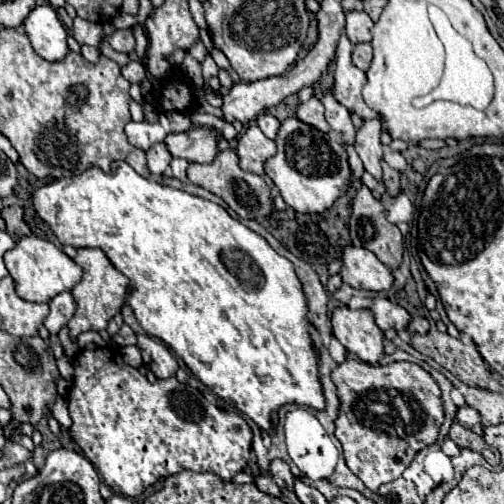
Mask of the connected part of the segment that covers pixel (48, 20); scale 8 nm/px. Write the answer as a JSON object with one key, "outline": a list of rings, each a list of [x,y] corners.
{"outline":[[[36,5],[28,13],[24,29],[30,37],[34,51],[40,57],[44,57],[46,61],[62,61],[66,57],[68,33],[50,5]]]}

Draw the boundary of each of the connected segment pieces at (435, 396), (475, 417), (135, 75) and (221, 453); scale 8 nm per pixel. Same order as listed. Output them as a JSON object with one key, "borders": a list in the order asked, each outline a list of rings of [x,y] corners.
{"borders":[[[[348,359],[332,371],[332,379],[340,395],[336,437],[342,443],[346,465],[376,493],[382,483],[398,479],[418,451],[438,439],[444,423],[440,387],[428,371],[408,361],[382,367]]],[[[462,407],[462,409],[458,409],[456,421],[458,421],[460,425],[464,425],[464,427],[472,429],[474,425],[478,425],[478,423],[480,423],[480,413],[478,413],[476,409],[472,409],[472,407]]],[[[132,61],[132,63],[128,63],[122,71],[124,71],[124,77],[126,77],[128,81],[136,83],[136,85],[140,85],[142,79],[146,77],[146,67],[144,67],[144,63],[140,63],[140,61]]],[[[90,349],[90,351],[82,351],[76,359],[74,359],[74,385],[72,385],[72,391],[68,395],[68,409],[70,409],[70,417],[72,417],[72,435],[76,439],[76,443],[80,445],[80,449],[84,451],[84,455],[90,459],[90,463],[96,467],[96,471],[100,473],[102,481],[116,493],[116,495],[124,495],[124,497],[140,497],[150,485],[154,485],[158,479],[164,479],[164,477],[170,477],[170,475],[176,475],[184,469],[190,469],[190,471],[198,471],[198,473],[214,473],[218,475],[222,481],[232,481],[232,477],[236,473],[240,473],[246,463],[248,463],[248,455],[250,455],[250,443],[252,443],[252,431],[248,427],[248,423],[238,415],[238,413],[232,413],[232,411],[224,411],[224,409],[218,409],[214,407],[212,403],[208,403],[198,391],[194,391],[190,385],[182,385],[176,381],[176,377],[170,377],[170,379],[156,379],[154,383],[148,381],[148,377],[144,377],[138,369],[130,367],[124,363],[122,355],[114,349]]]]}

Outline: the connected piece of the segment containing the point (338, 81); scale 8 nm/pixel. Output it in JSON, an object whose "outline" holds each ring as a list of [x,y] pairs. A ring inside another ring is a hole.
{"outline":[[[342,35],[338,43],[338,53],[336,53],[332,95],[340,105],[344,105],[350,113],[356,113],[360,119],[376,119],[380,115],[372,111],[362,99],[362,87],[366,85],[366,73],[352,63],[352,49],[354,47],[348,41],[348,37]]]}

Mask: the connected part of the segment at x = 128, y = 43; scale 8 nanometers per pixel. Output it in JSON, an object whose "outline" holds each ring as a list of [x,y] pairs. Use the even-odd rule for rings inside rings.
{"outline":[[[124,29],[124,31],[116,31],[114,35],[108,37],[108,43],[116,49],[116,51],[122,51],[122,53],[132,53],[134,51],[134,35],[130,29]]]}

